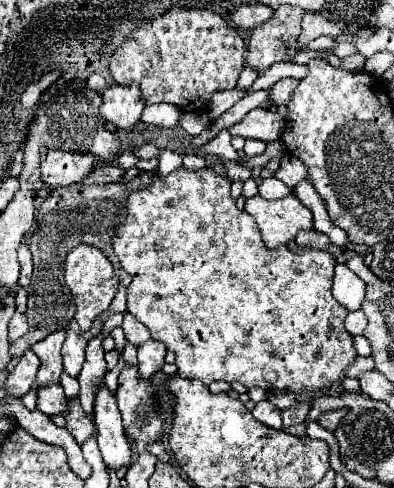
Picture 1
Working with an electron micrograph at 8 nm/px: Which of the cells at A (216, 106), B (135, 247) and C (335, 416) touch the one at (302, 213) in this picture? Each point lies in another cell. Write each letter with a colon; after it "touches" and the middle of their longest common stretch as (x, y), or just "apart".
A: apart
B: touches (259, 232)
C: apart

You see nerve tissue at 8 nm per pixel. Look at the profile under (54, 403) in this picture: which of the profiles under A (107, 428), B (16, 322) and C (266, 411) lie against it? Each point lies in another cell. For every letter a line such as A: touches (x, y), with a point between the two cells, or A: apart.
A: apart
B: apart
C: apart

